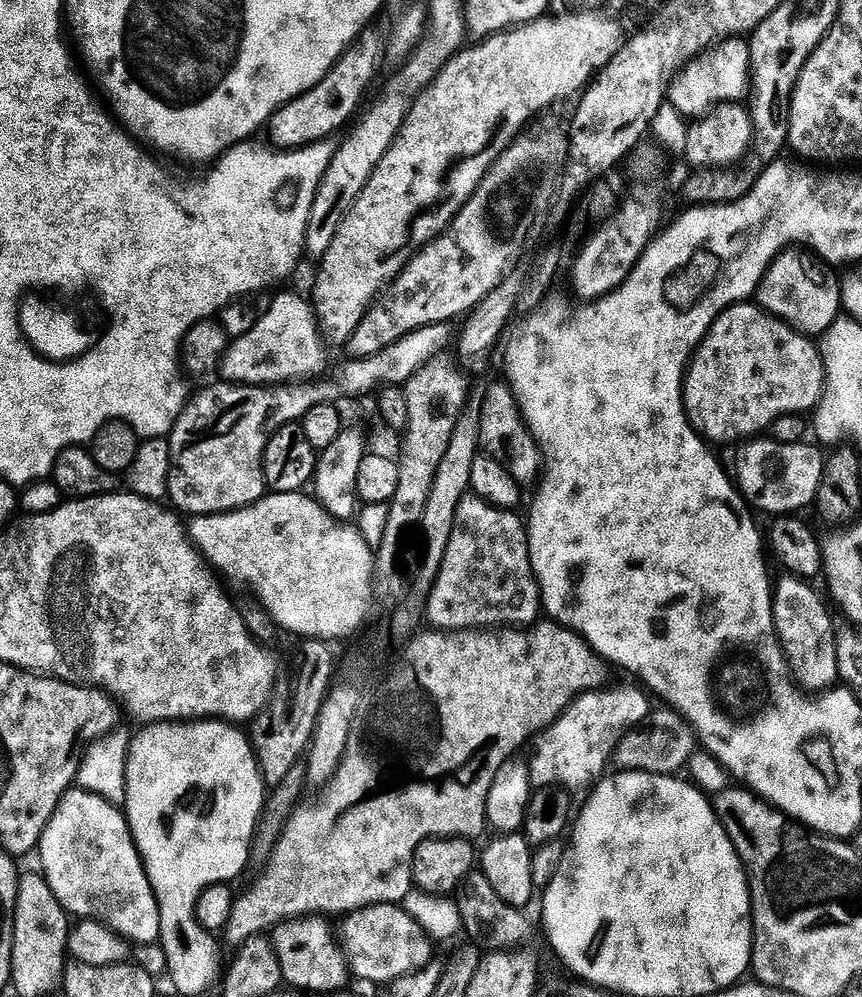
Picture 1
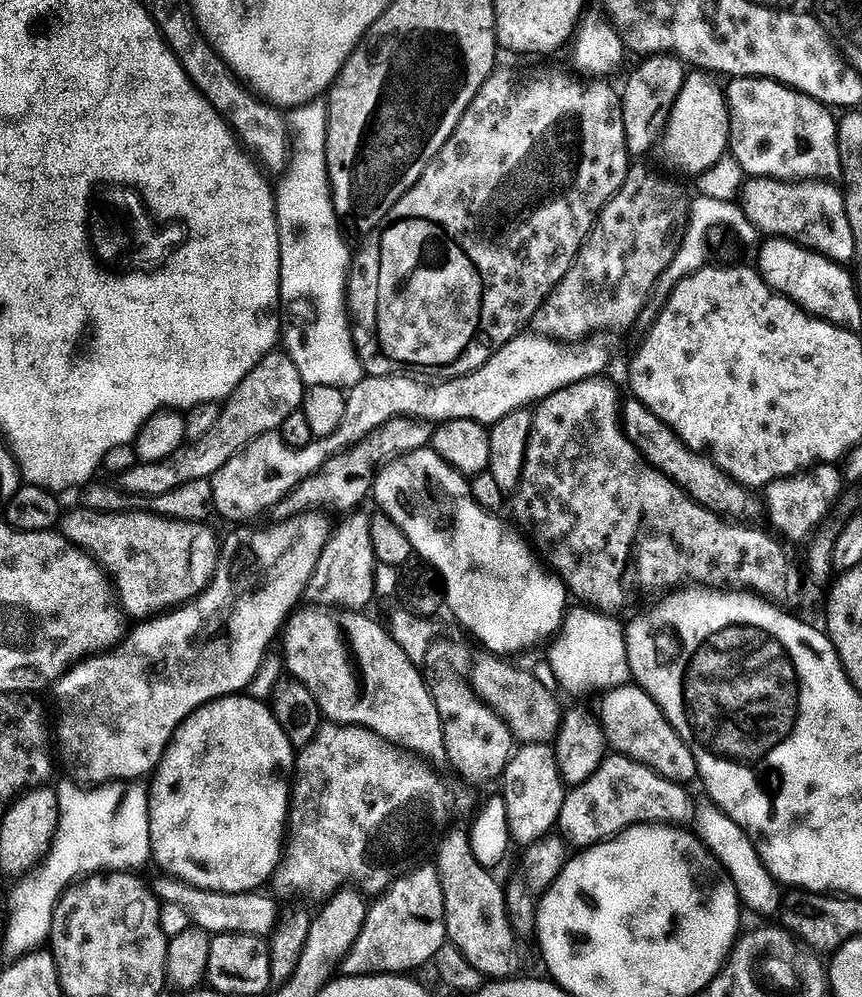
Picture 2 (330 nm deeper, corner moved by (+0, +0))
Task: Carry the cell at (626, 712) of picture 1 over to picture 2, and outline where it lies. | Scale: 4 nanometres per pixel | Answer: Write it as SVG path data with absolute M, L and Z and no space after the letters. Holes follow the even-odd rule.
M625 686L614 688L603 693L598 711L598 719L604 725L604 734L613 753L629 756L652 768L659 776L667 780L675 780L677 784L687 785L688 780L696 780L696 759L694 754L682 742L682 738L670 726L664 716L664 711L650 698L650 694L639 686Z

